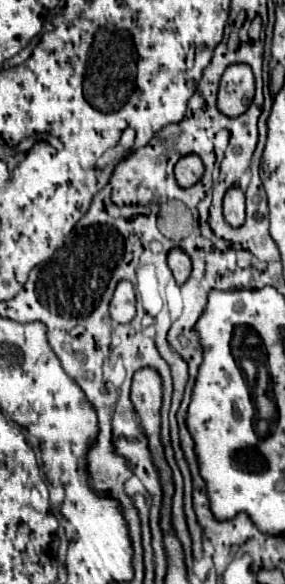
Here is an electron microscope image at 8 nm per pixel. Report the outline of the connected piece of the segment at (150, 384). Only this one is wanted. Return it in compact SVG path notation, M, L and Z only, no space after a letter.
M143 367L135 373L131 387L131 401L139 413L143 431L151 441L155 465L163 473L161 485L167 487L171 479L169 479L169 467L163 459L163 443L161 443L161 377L155 369Z

